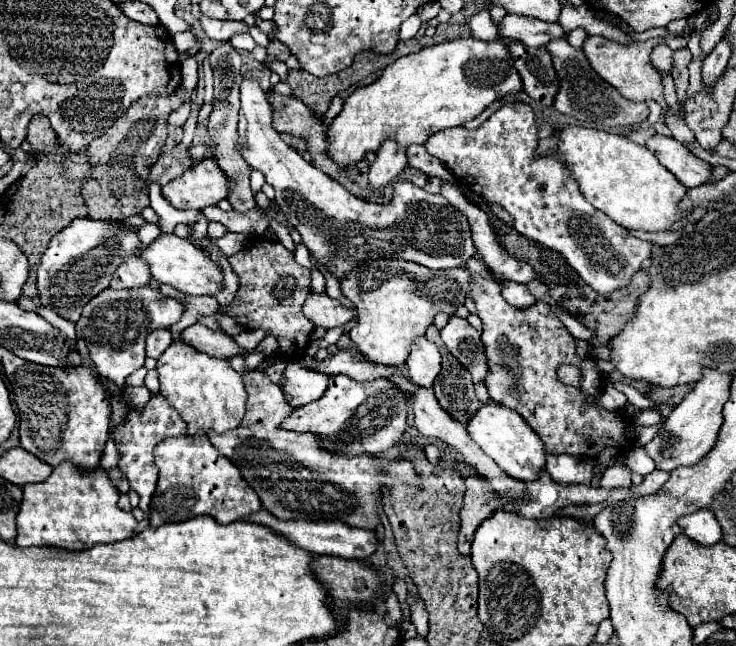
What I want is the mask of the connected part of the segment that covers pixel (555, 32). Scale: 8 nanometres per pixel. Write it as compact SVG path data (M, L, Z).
M507 14L501 22L501 34L507 40L519 40L533 48L545 48L551 40L563 38L565 30L559 22L541 22L537 18L513 18L513 14Z

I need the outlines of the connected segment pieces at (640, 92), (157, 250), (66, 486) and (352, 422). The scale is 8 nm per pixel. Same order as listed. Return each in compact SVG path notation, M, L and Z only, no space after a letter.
M587 36L585 42L583 42L583 52L591 64L591 68L611 86L615 86L615 90L619 90L621 96L625 96L627 100L637 100L637 102L643 102L647 98L653 98L657 100L663 108L665 108L665 102L661 102L661 76L657 74L657 70L653 70L651 66L651 60L649 60L649 54L651 50L661 44L662 38L651 38L647 42L633 42L629 46L623 46L623 44L617 44L613 40L607 40L603 36Z
M161 234L157 240L153 240L147 248L139 252L139 256L149 264L151 276L161 282L169 284L181 292L195 294L195 296L205 296L205 294L215 294L221 288L221 270L217 264L213 264L201 248L193 246L187 238L179 238L175 234Z
M63 462L45 482L29 484L23 488L23 502L17 514L15 544L19 548L51 546L79 552L97 544L129 540L135 534L137 520L131 512L123 512L117 506L117 498L119 492L107 478L105 470L97 470L97 474L77 474L69 462Z
M331 376L327 392L317 400L309 402L293 412L281 426L297 432L321 434L321 444L327 450L341 450L343 454L381 454L401 442L407 430L407 402L411 398L399 390L387 378L373 382L357 382L347 376Z

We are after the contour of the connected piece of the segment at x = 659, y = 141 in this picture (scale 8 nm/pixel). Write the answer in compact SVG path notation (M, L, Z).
M651 136L645 146L655 154L655 158L671 172L675 178L687 186L695 188L709 180L711 166L703 160L699 160L695 154L691 154L681 142L677 142L671 136Z

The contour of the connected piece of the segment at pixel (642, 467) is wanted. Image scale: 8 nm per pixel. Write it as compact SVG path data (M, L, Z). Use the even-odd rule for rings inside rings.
M643 448L631 450L629 456L627 456L627 460L625 460L625 464L627 464L629 470L633 470L633 472L637 472L641 476L647 476L649 470L655 470L655 462L645 454Z

